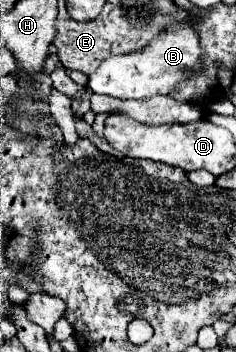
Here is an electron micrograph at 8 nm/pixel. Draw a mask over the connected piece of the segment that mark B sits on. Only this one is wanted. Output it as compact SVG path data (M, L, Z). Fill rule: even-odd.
M182 24L176 30L162 32L160 38L150 42L142 52L112 56L104 60L102 66L98 66L98 70L88 76L88 88L94 94L108 94L120 100L142 100L154 94L170 94L176 86L174 82L182 82L200 68L198 44L198 34L188 24Z

